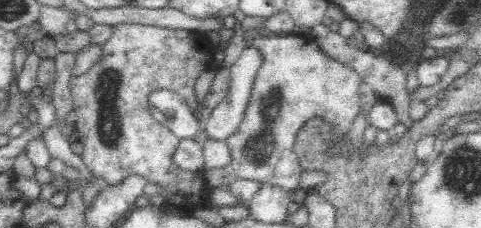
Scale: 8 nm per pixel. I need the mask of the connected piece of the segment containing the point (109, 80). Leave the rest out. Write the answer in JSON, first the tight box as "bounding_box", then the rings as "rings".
{"bounding_box":[70,23,213,205],"rings":[[[120,23],[113,26],[113,35],[102,48],[102,56],[90,70],[80,77],[70,79],[73,110],[77,115],[73,128],[78,130],[78,141],[84,146],[84,152],[80,156],[90,169],[91,175],[106,180],[108,185],[118,185],[128,176],[138,175],[146,178],[148,183],[157,184],[158,192],[164,197],[164,201],[174,205],[209,204],[212,189],[200,175],[180,169],[172,161],[172,154],[178,149],[181,140],[152,117],[148,111],[148,104],[149,95],[154,89],[172,89],[184,98],[192,111],[197,112],[194,85],[203,71],[213,67],[212,45],[203,35],[191,31],[138,23]]]}

